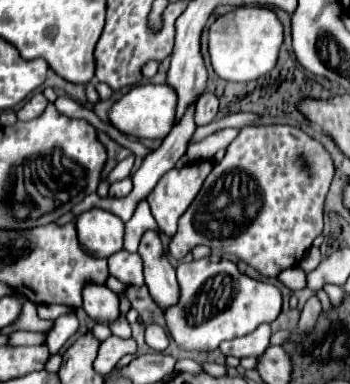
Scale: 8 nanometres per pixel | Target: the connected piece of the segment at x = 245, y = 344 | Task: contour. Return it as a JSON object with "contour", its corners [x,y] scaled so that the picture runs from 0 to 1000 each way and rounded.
{"contour":[[[757,841],[757,846],[740,846],[706,878],[677,878],[677,883],[637,888],[626,898],[626,909],[643,924],[671,924],[683,935],[689,930],[734,930],[769,904],[769,878],[774,878],[774,852]]]}

